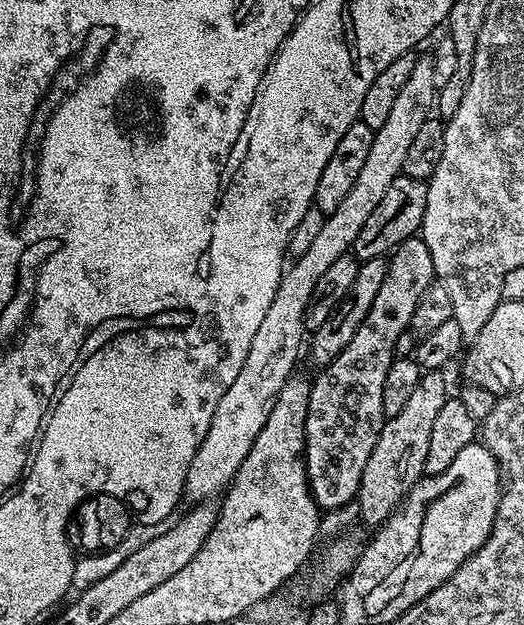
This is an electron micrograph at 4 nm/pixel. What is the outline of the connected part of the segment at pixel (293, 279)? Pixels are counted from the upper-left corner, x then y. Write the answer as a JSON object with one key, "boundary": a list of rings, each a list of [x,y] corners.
{"boundary":[[[417,56],[414,72],[402,86],[390,116],[386,123],[382,123],[382,127],[374,132],[374,143],[370,143],[366,167],[358,171],[358,179],[354,179],[354,187],[350,187],[350,195],[346,195],[346,199],[338,203],[338,211],[325,216],[322,231],[318,231],[318,236],[306,250],[306,255],[295,258],[285,268],[284,276],[278,283],[278,291],[262,319],[262,327],[258,327],[254,334],[242,368],[234,378],[234,383],[230,383],[230,391],[226,391],[226,395],[222,395],[218,402],[214,419],[210,419],[210,431],[206,431],[206,439],[202,439],[202,447],[198,447],[190,463],[184,484],[184,497],[190,499],[189,502],[207,501],[227,490],[242,459],[246,459],[250,447],[254,447],[254,439],[258,439],[258,431],[266,427],[266,418],[274,407],[274,399],[278,399],[278,391],[282,391],[282,383],[286,383],[286,379],[293,376],[295,369],[292,368],[300,357],[300,344],[303,341],[305,344],[304,316],[310,303],[310,295],[314,295],[314,286],[330,268],[330,263],[338,260],[338,255],[351,250],[354,239],[358,239],[358,231],[362,231],[362,226],[366,223],[366,218],[386,196],[390,183],[394,183],[394,179],[403,174],[406,151],[416,132],[422,128],[422,123],[426,123],[433,116],[437,92],[431,56]]]}

